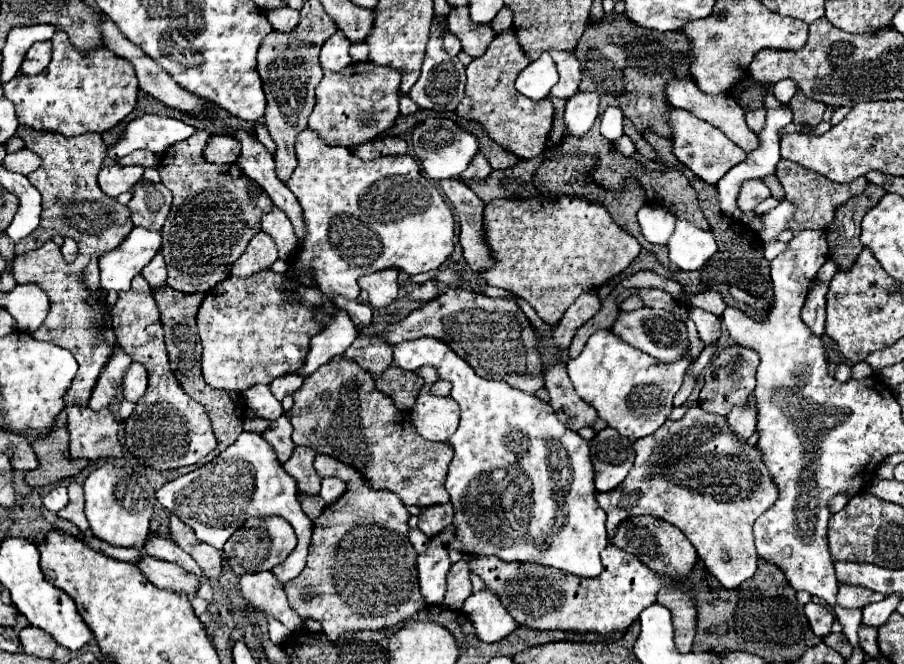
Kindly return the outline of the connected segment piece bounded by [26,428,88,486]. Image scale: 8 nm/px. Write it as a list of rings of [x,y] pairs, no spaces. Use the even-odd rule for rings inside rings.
[[[56,428],[52,436],[36,438],[34,452],[40,466],[26,474],[30,486],[46,486],[58,480],[76,476],[82,468],[88,466],[88,460],[74,460],[68,452],[68,430]]]

